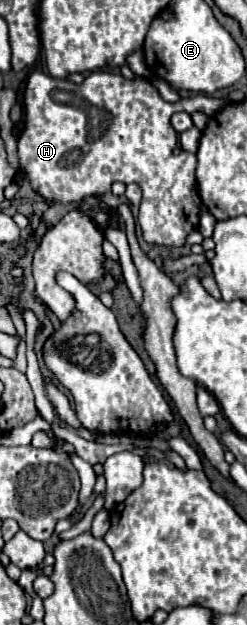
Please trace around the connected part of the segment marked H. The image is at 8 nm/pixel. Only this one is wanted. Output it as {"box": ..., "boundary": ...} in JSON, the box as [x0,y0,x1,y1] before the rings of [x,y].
{"box":[18,71,224,247],"boundary":[[[96,71],[96,73],[90,73],[82,85],[76,85],[68,79],[54,79],[46,73],[32,73],[26,81],[26,89],[24,89],[24,99],[22,99],[22,105],[24,105],[24,131],[18,139],[18,161],[20,165],[24,167],[26,171],[26,177],[30,179],[30,185],[32,189],[44,197],[46,201],[58,201],[58,203],[80,203],[82,199],[86,197],[94,197],[94,195],[104,195],[110,185],[114,181],[122,181],[122,183],[138,183],[142,187],[142,203],[139,205],[139,214],[137,222],[142,227],[142,235],[148,243],[154,243],[154,245],[160,245],[160,247],[182,247],[184,245],[184,239],[190,231],[194,231],[198,227],[198,221],[200,221],[200,215],[202,211],[198,209],[198,199],[194,195],[194,169],[197,167],[196,154],[189,153],[187,151],[181,151],[178,155],[173,155],[174,147],[178,143],[178,133],[174,131],[174,127],[170,125],[170,117],[172,113],[176,111],[203,111],[206,115],[212,116],[216,111],[220,111],[224,107],[224,99],[218,99],[218,97],[208,97],[208,95],[196,95],[193,98],[181,98],[176,103],[168,103],[160,97],[158,89],[146,81],[144,77],[134,77],[132,81],[124,79],[120,73],[110,73],[110,71]]]}

